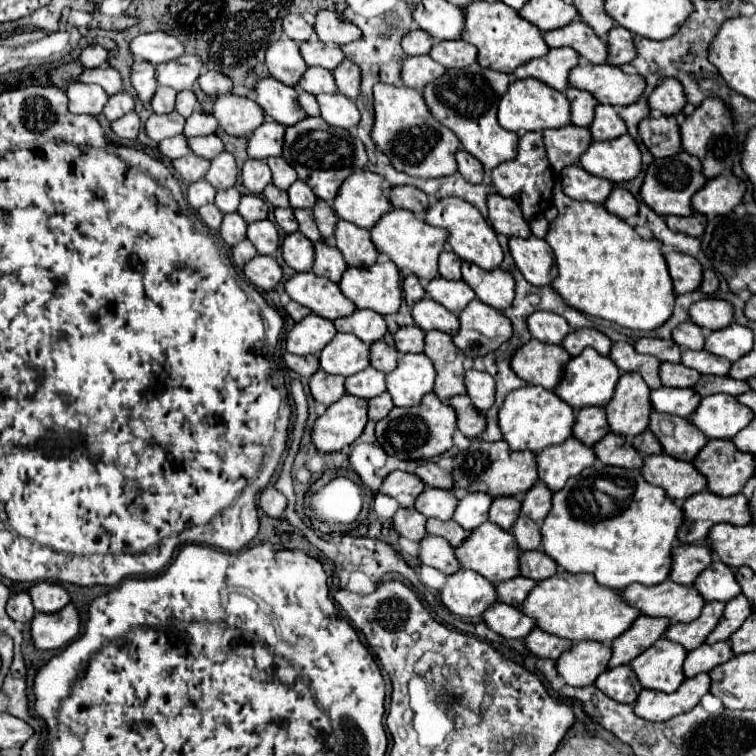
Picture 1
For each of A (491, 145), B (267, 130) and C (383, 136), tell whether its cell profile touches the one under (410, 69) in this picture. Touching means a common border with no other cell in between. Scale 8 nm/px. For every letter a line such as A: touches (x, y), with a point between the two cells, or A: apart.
A: touches (434, 80)
B: apart
C: touches (411, 87)

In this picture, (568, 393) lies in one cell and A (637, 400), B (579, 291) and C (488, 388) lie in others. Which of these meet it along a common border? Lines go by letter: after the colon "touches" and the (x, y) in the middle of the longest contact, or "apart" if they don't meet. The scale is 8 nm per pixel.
A: touches (614, 389)
B: apart
C: apart

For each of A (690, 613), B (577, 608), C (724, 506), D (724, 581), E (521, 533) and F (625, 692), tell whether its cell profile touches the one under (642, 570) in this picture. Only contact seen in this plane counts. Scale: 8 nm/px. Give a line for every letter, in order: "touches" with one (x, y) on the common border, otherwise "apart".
A: touches (644, 584)
B: touches (592, 575)
C: touches (682, 522)
D: apart
E: touches (541, 536)
F: apart

